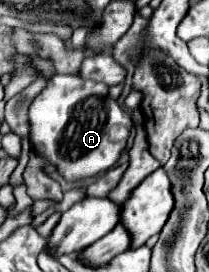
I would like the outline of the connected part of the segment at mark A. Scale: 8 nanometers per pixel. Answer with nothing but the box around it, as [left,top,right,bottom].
[29,74,131,182]

